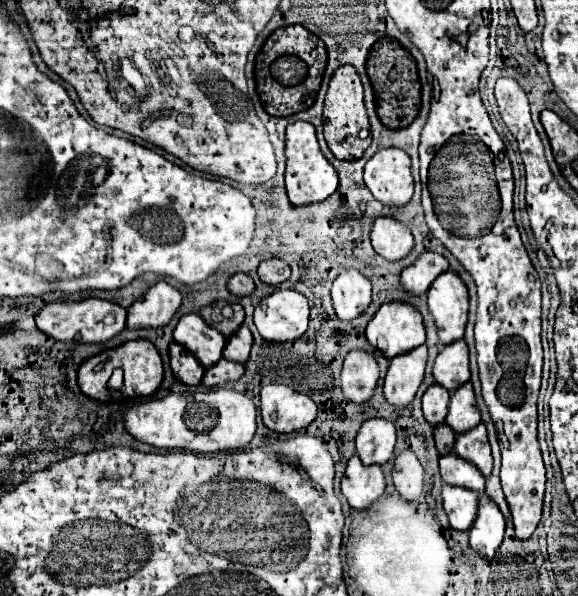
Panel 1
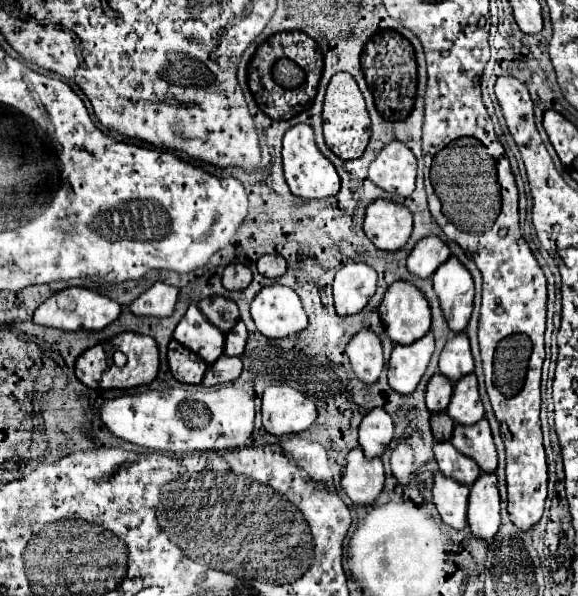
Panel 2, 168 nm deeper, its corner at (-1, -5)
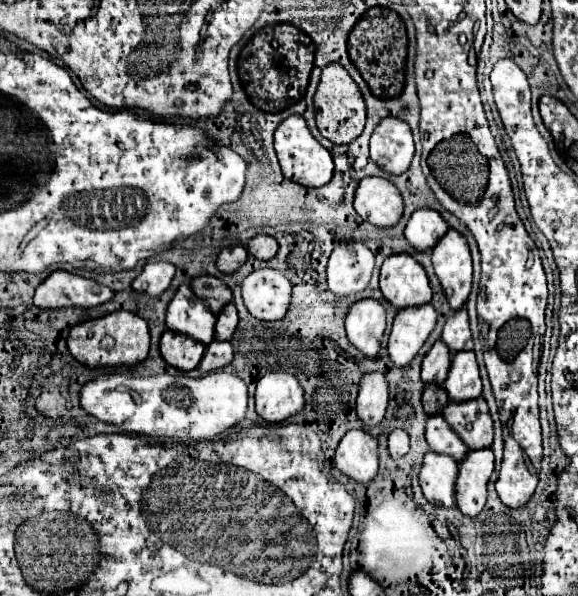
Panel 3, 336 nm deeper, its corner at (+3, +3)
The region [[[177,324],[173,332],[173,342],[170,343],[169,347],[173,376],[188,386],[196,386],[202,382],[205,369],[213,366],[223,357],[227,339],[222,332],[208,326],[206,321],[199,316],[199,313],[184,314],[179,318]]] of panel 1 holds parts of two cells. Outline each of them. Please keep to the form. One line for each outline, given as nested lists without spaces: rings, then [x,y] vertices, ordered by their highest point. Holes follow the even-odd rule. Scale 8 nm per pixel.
[[[199,313],[184,314],[177,324],[173,341],[192,352],[204,369],[213,366],[223,357],[226,337],[216,328],[208,326]]]
[[[176,341],[170,343],[170,366],[174,373],[175,379],[188,384],[188,386],[196,386],[202,382],[204,376],[204,366],[198,362],[196,356],[192,352],[186,350]]]

